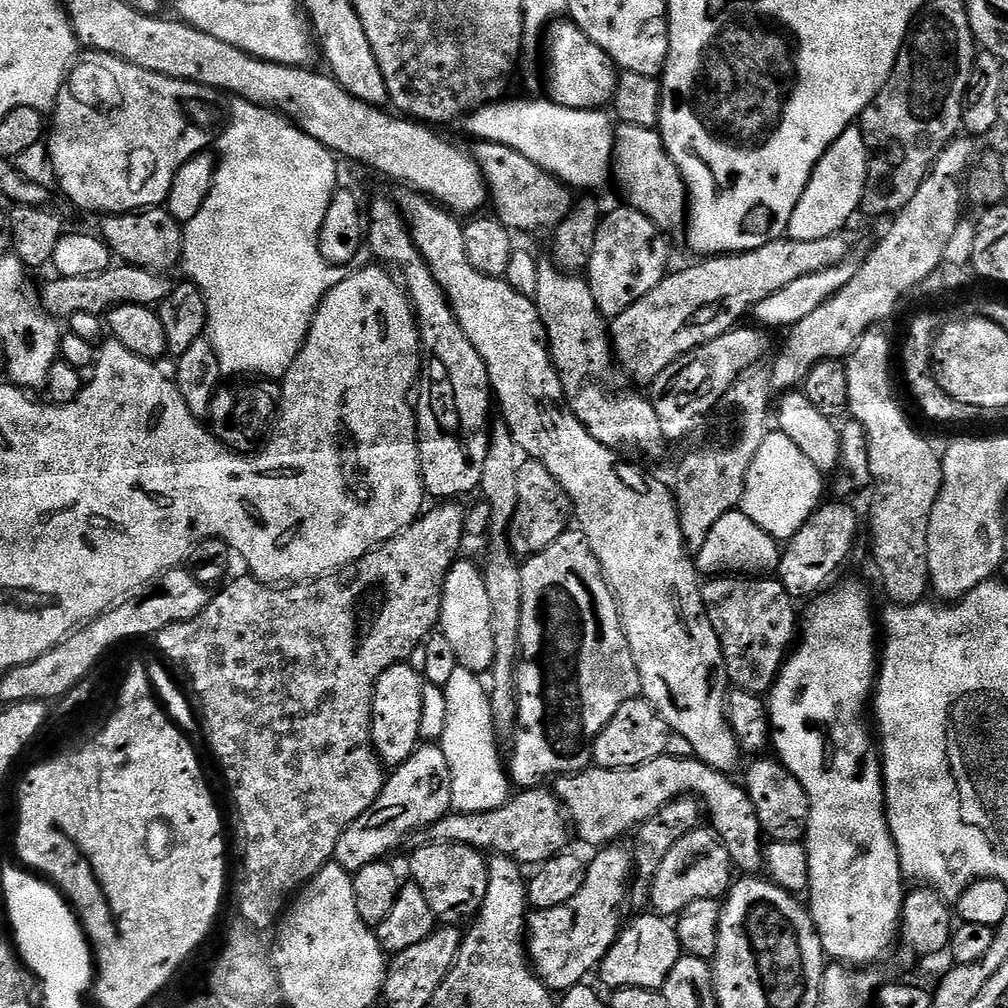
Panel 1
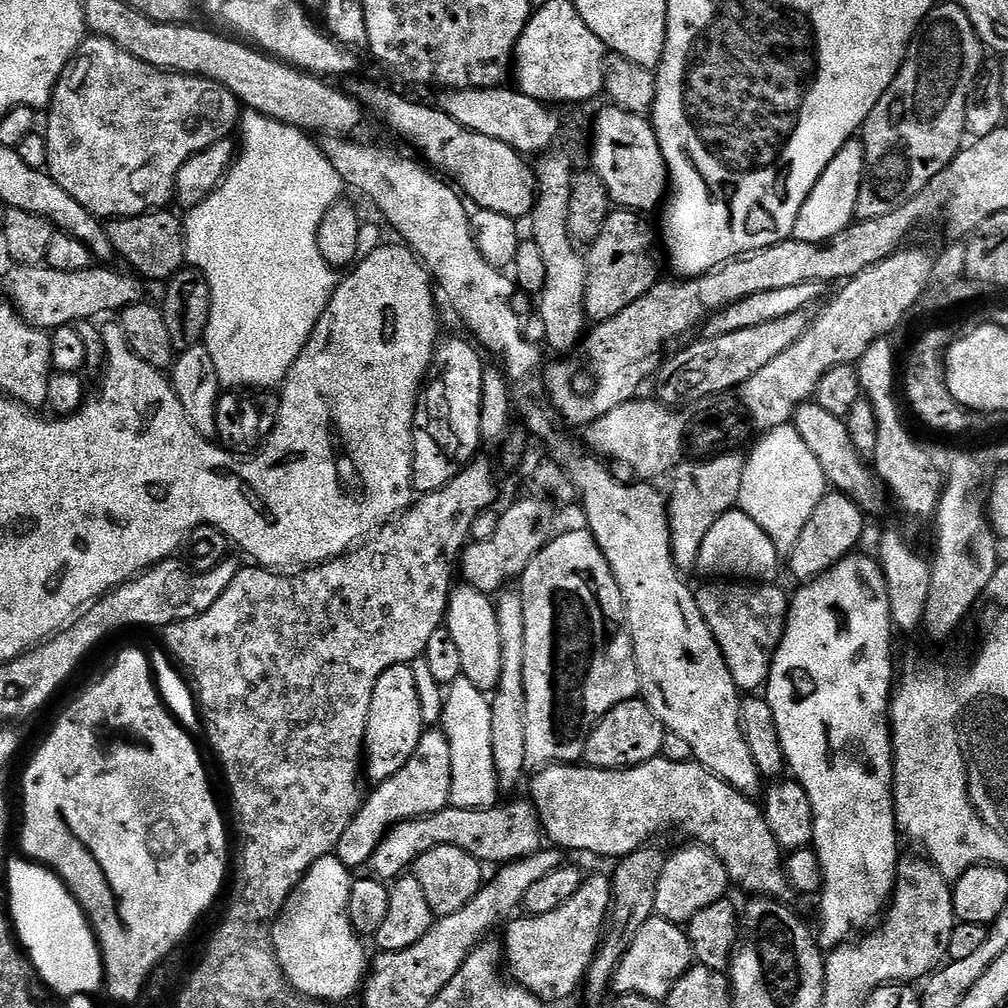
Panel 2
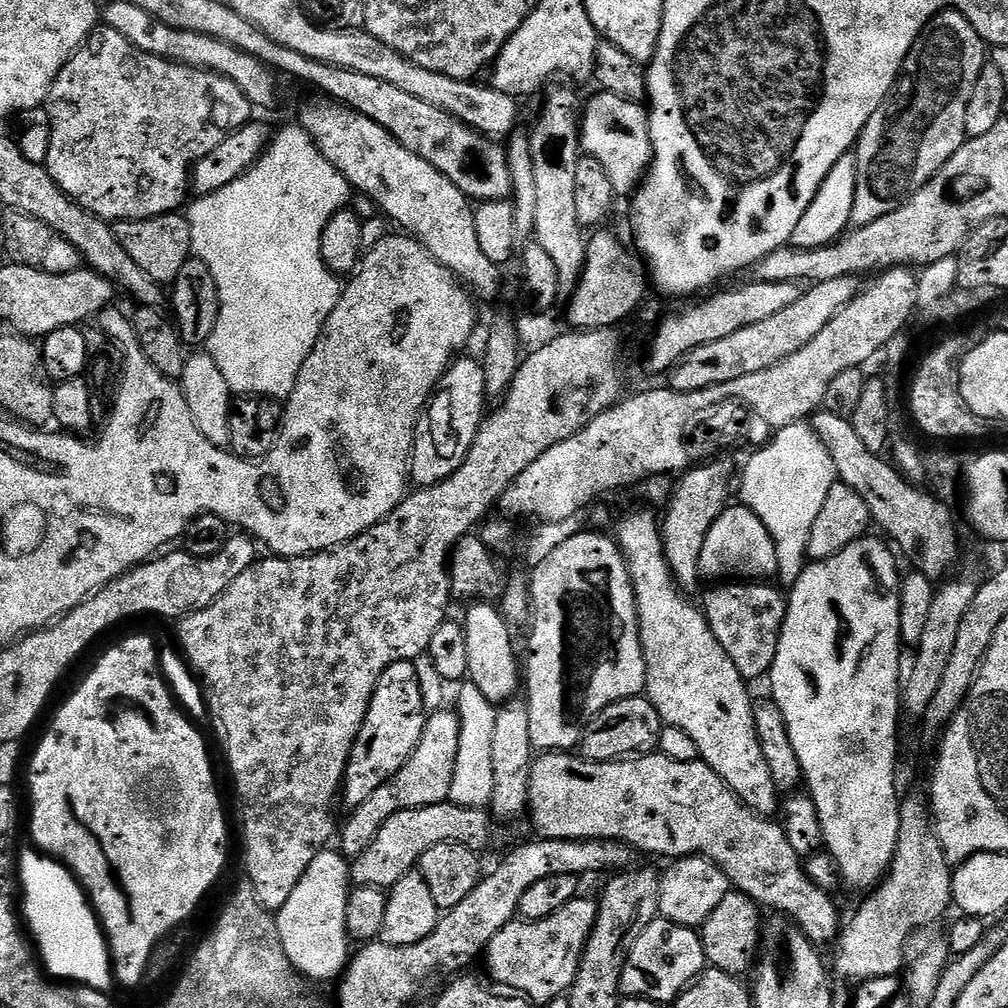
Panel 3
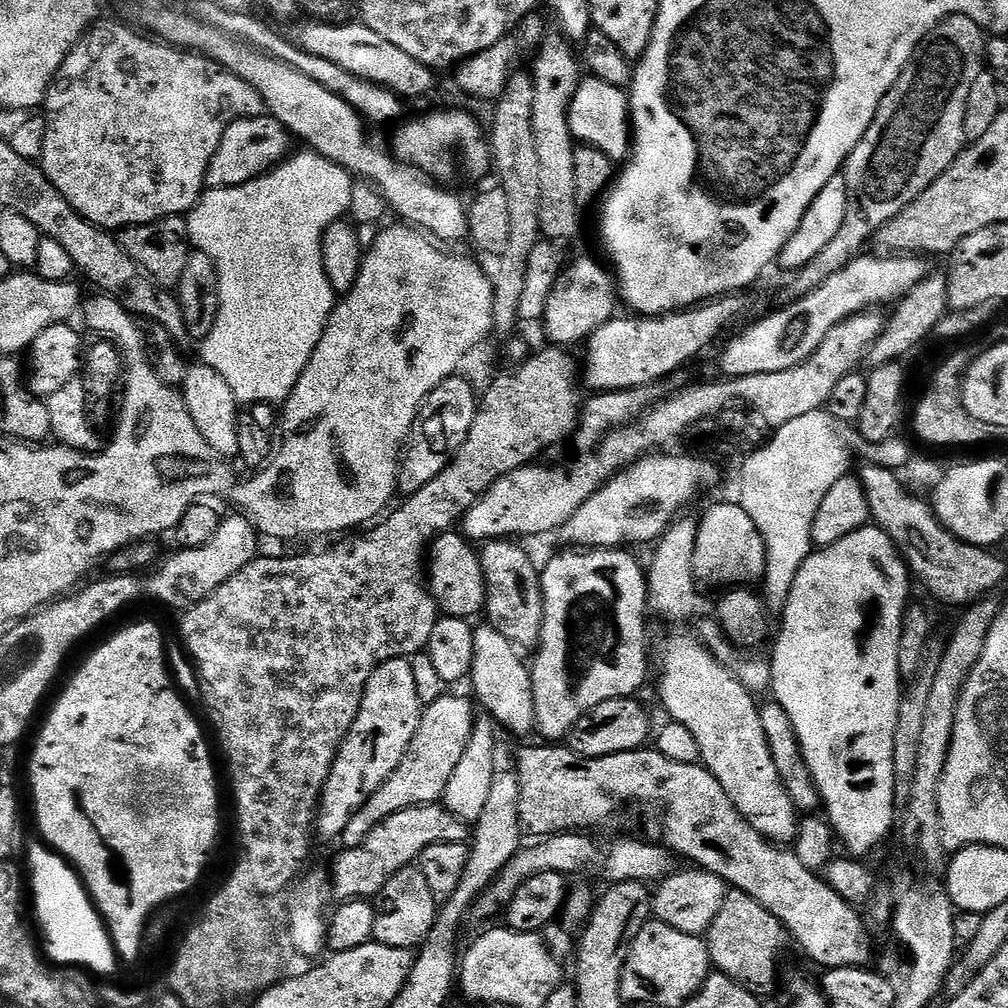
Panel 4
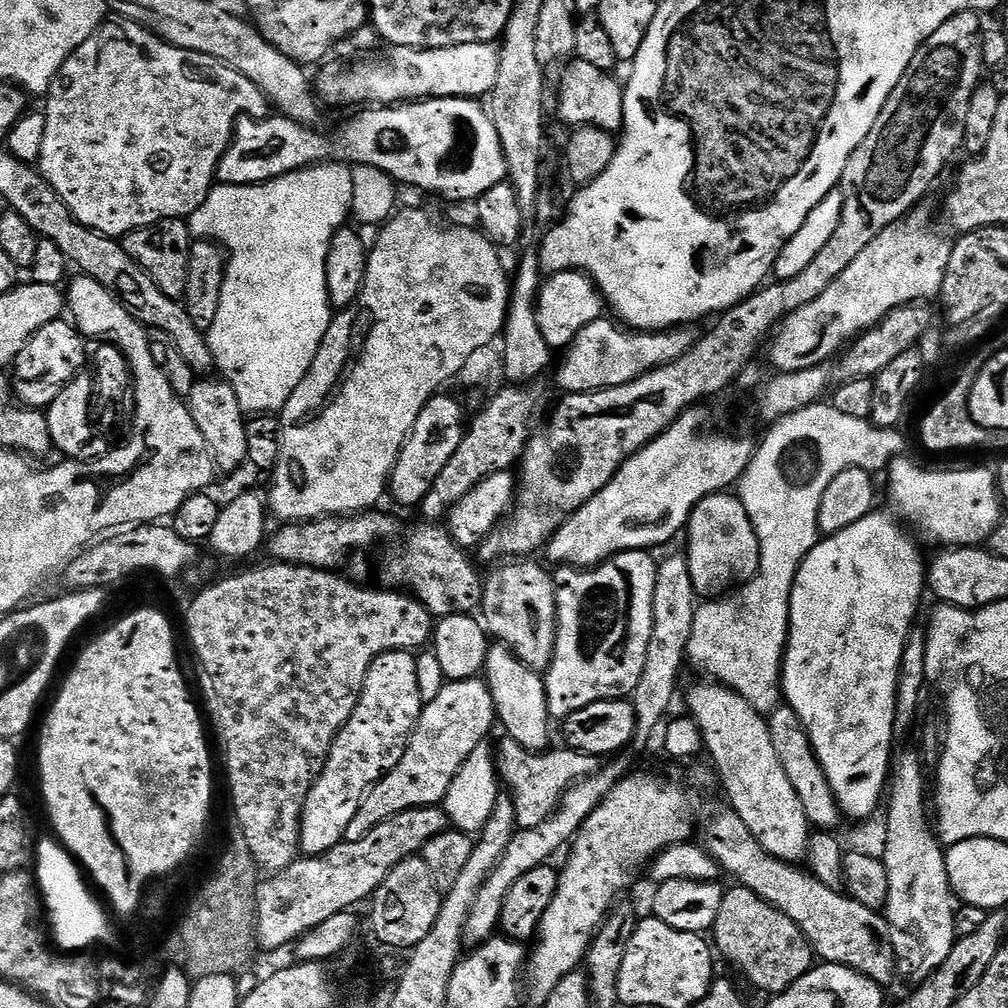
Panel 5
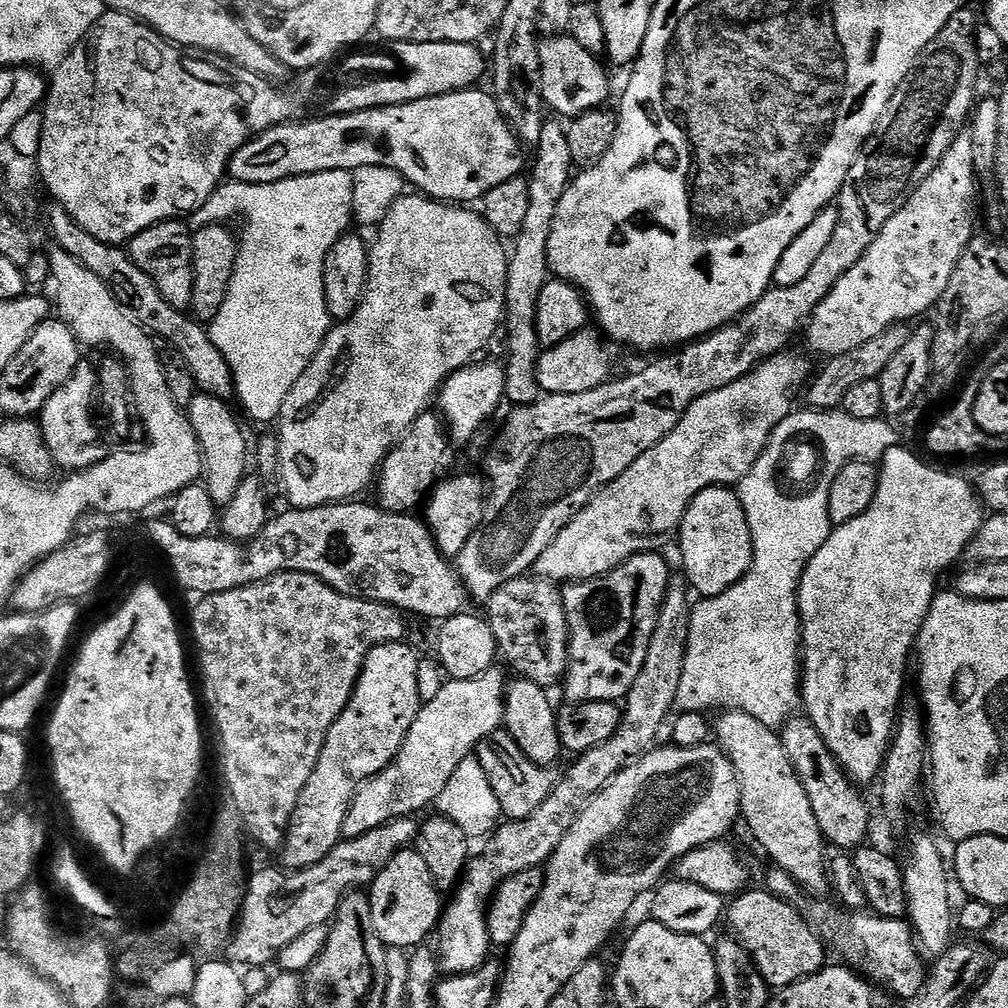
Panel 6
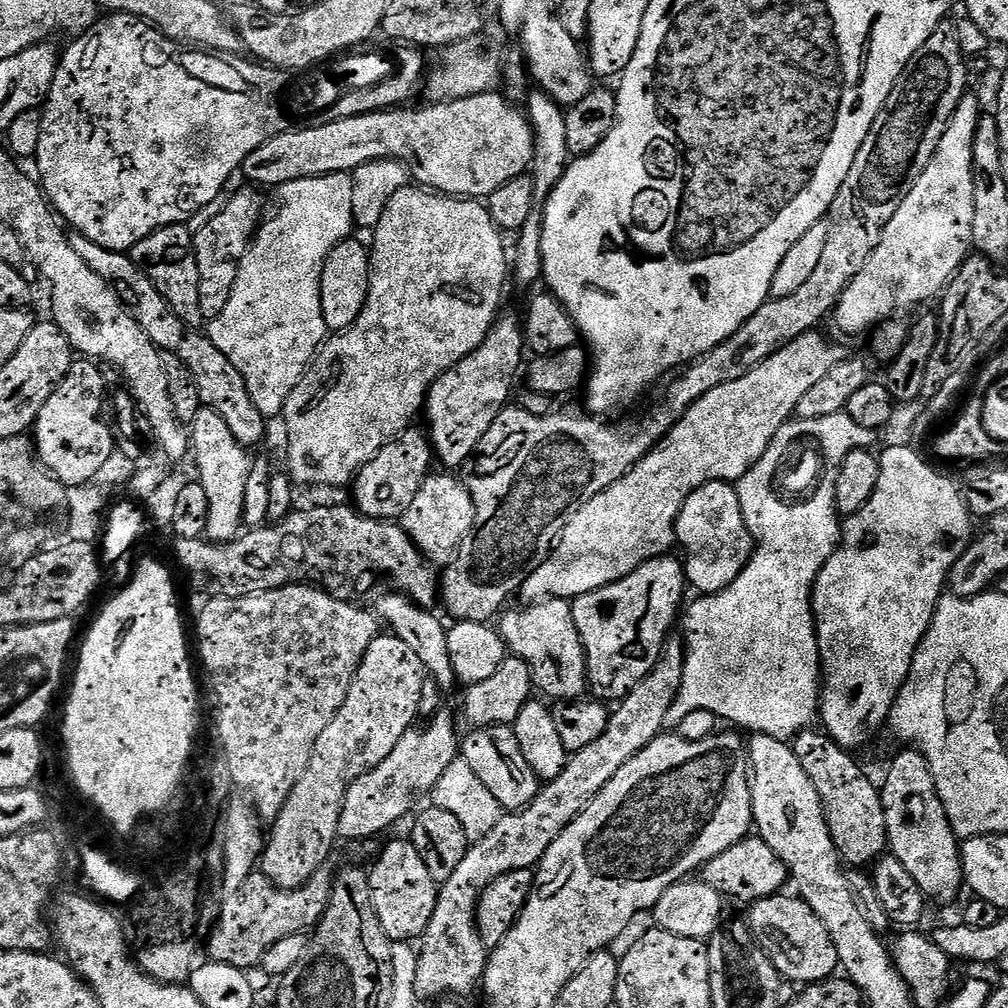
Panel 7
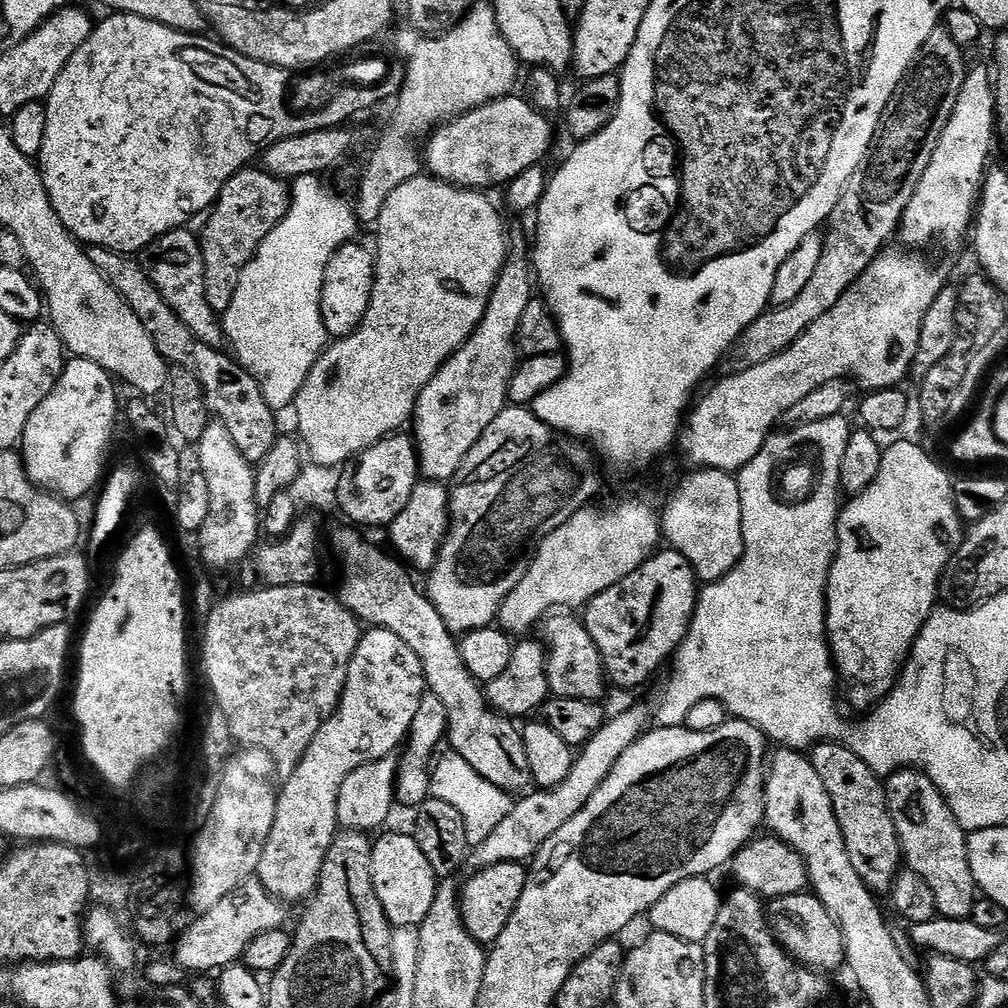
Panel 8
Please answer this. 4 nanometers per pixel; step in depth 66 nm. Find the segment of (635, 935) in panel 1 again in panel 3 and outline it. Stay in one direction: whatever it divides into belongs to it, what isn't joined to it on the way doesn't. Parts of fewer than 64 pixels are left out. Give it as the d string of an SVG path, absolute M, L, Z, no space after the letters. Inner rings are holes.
M657 918L642 930L630 958L626 958L626 970L622 970L621 997L646 998L662 1006L675 1005L676 1000L700 977L706 967L704 947L700 932L663 918Z

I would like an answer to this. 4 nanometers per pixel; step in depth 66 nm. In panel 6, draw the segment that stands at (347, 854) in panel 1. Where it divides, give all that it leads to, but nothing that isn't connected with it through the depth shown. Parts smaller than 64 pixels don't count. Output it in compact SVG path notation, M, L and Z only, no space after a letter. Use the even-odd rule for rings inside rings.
M500 666L478 674L478 678L445 682L438 690L438 698L421 707L390 766L360 785L346 822L342 822L343 839L365 836L391 820L415 817L423 808L431 809L442 790L446 790L446 782L450 782L454 770L475 753L483 740L504 728L504 702L509 683Z

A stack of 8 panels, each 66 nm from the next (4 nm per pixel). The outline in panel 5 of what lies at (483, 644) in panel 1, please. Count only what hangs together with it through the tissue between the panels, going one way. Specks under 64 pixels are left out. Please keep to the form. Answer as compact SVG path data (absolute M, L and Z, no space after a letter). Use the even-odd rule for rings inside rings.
M496 642L489 647L488 657L484 663L483 675L490 694L494 698L496 718L499 727L504 727L507 739L518 742L531 752L542 752L548 744L548 695L544 689L544 678L541 673L527 668L505 644Z

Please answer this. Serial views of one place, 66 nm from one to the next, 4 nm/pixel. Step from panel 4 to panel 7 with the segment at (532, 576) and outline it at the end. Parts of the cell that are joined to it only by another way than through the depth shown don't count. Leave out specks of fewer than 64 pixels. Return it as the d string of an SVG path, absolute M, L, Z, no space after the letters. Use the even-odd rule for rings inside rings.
M549 598L547 600L538 600L538 601L529 603L527 606L524 606L524 607L528 607L528 608L512 608L512 607L509 607L507 609L507 611L505 611L503 613L503 615L501 615L499 617L498 631L500 633L500 636L504 640L505 649L507 649L507 651L509 653L511 653L511 655L518 656L518 657L522 658L524 661L526 661L526 663L530 666L530 668L532 670L533 685L535 685L535 687L537 689L539 689L539 691L540 691L540 688L541 688L541 690L545 692L545 694L543 693L543 695L545 697L547 697L547 699L549 701L563 702L563 701L566 701L566 700L581 699L581 697L583 697L585 695L585 693L587 693L589 691L589 686L588 686L588 659L586 658L586 654L584 653L584 643L582 642L582 638L578 634L578 626L574 626L574 614L572 613L571 603L569 603L569 601L567 601L567 600L553 600L553 599Z

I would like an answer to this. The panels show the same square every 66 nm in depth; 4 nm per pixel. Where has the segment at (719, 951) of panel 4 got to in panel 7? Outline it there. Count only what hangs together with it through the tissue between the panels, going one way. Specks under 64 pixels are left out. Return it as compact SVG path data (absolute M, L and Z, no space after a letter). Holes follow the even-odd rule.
M784 895L767 896L749 907L752 909L748 912L746 923L752 937L764 949L773 966L784 975L784 979L793 985L818 984L835 977L840 959L834 938L830 938L830 930L826 930L822 918L818 918L818 914L814 914L814 910L799 895Z

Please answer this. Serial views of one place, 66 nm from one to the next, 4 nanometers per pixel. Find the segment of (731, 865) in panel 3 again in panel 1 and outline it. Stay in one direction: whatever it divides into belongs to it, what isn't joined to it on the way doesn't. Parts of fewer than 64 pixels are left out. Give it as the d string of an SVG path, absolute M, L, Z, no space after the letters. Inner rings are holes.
M667 754L654 758L642 766L610 770L590 766L585 772L561 776L555 781L554 795L564 809L571 827L588 844L612 846L619 836L635 833L658 810L679 799L680 796L699 798L713 832L726 846L733 865L741 873L756 874L766 864L766 840L760 830L754 802L750 802L747 787L732 781L731 775L706 766L701 760L674 758Z

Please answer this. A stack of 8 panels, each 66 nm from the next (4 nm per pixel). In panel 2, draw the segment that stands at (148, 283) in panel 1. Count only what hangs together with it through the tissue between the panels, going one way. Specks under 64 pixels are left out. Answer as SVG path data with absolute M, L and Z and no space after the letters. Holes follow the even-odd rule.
M47 266L38 268L9 267L4 280L4 292L13 308L28 324L35 328L55 330L79 325L79 320L92 320L103 312L119 314L125 308L145 303L145 281L131 271L115 272L112 266L93 266L86 270L54 270Z

